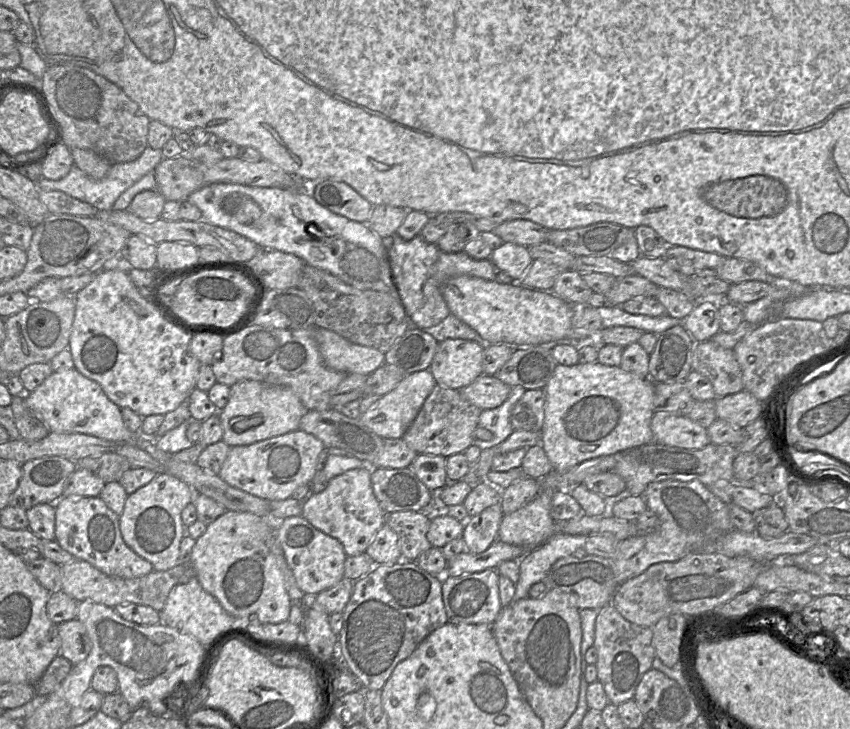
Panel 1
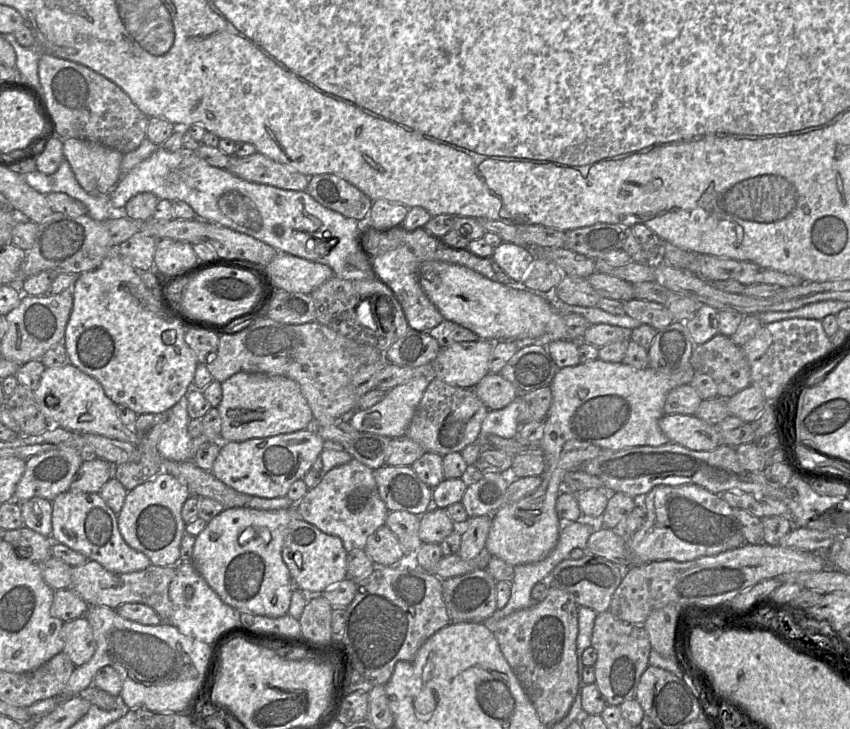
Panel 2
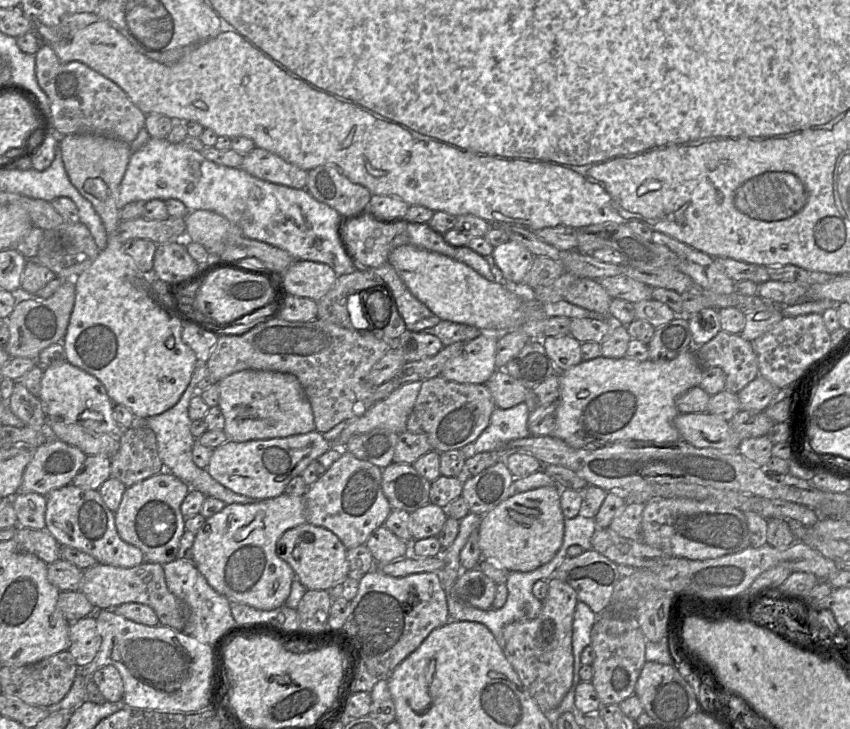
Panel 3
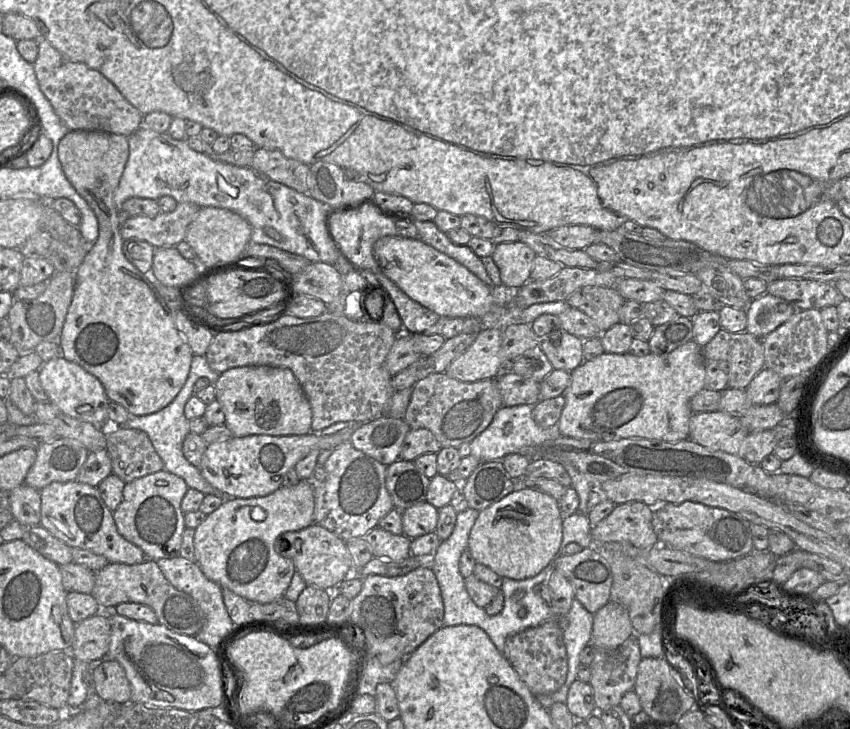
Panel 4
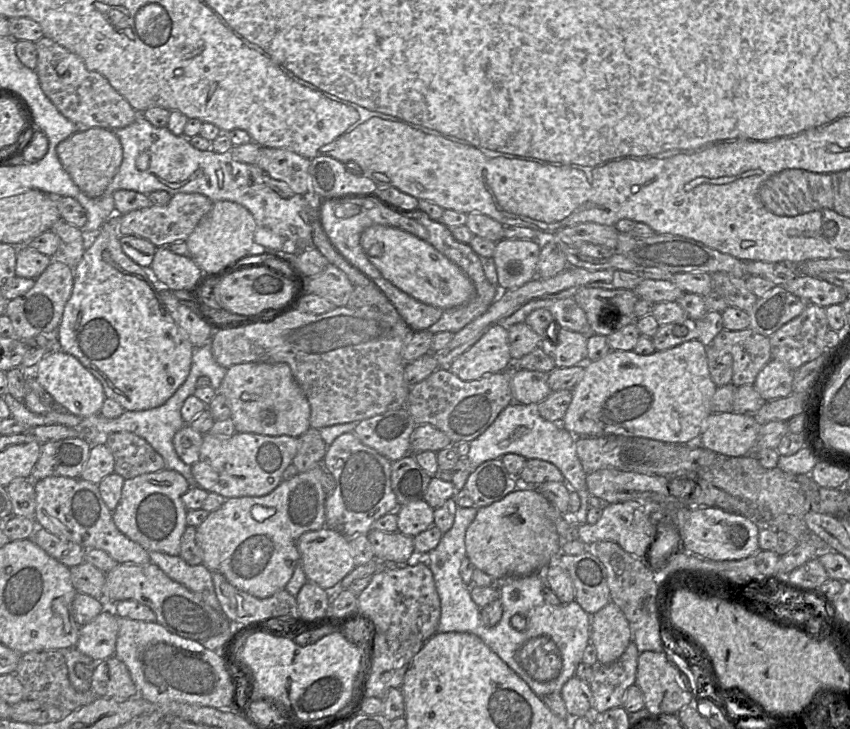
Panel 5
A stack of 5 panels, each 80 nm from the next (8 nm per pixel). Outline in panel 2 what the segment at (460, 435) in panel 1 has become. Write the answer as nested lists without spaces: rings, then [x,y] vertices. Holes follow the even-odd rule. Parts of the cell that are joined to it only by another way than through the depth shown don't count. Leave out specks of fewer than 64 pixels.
[[[434,377],[430,380],[405,435],[418,443],[425,452],[441,456],[461,452],[467,445],[477,442],[487,412],[488,408],[473,389],[451,386]]]

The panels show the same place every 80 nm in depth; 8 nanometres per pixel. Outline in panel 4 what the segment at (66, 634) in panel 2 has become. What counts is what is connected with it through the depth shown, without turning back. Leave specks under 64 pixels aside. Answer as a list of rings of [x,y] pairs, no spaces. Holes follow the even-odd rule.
[[[101,611],[76,624],[70,653],[87,663],[105,659],[110,645],[111,626],[108,614]]]

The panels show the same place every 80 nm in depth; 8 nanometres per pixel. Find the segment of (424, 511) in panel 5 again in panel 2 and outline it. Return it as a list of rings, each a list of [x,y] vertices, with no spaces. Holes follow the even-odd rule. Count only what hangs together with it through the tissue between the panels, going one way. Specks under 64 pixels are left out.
[[[431,507],[420,516],[419,538],[422,543],[441,543],[455,529],[445,509]]]

